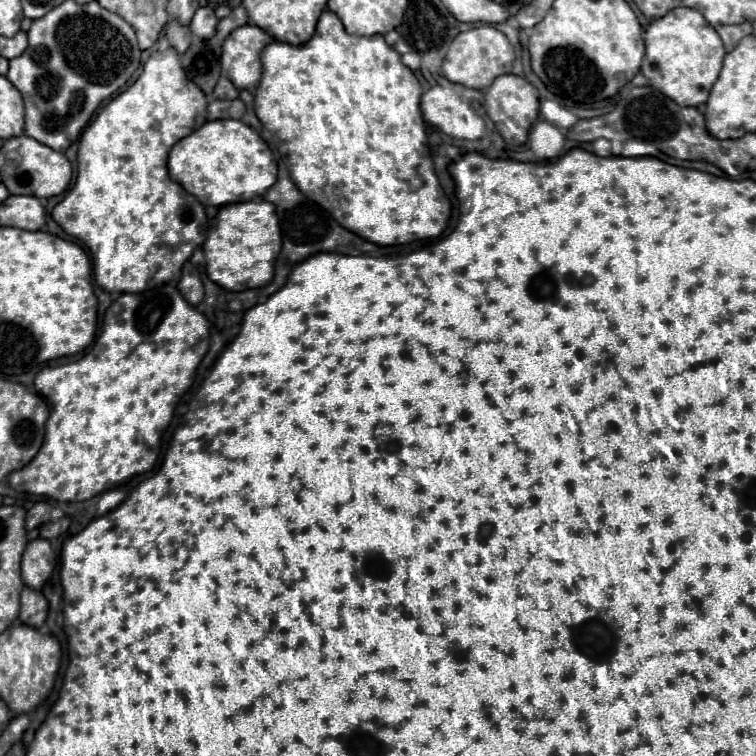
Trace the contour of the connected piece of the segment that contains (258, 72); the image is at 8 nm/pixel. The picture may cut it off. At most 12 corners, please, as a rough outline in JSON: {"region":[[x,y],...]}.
{"region":[[252,24],[230,32],[222,76],[238,90],[256,88],[260,52],[272,36]]}

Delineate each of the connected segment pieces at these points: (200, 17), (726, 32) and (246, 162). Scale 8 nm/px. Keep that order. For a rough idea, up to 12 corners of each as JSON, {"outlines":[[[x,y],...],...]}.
{"outlines":[[[210,6],[198,8],[190,32],[198,40],[216,34],[216,16]],[[750,22],[716,26],[726,52],[730,52],[748,34]],[[242,120],[176,142],[170,178],[204,206],[262,198],[268,144]]]}

